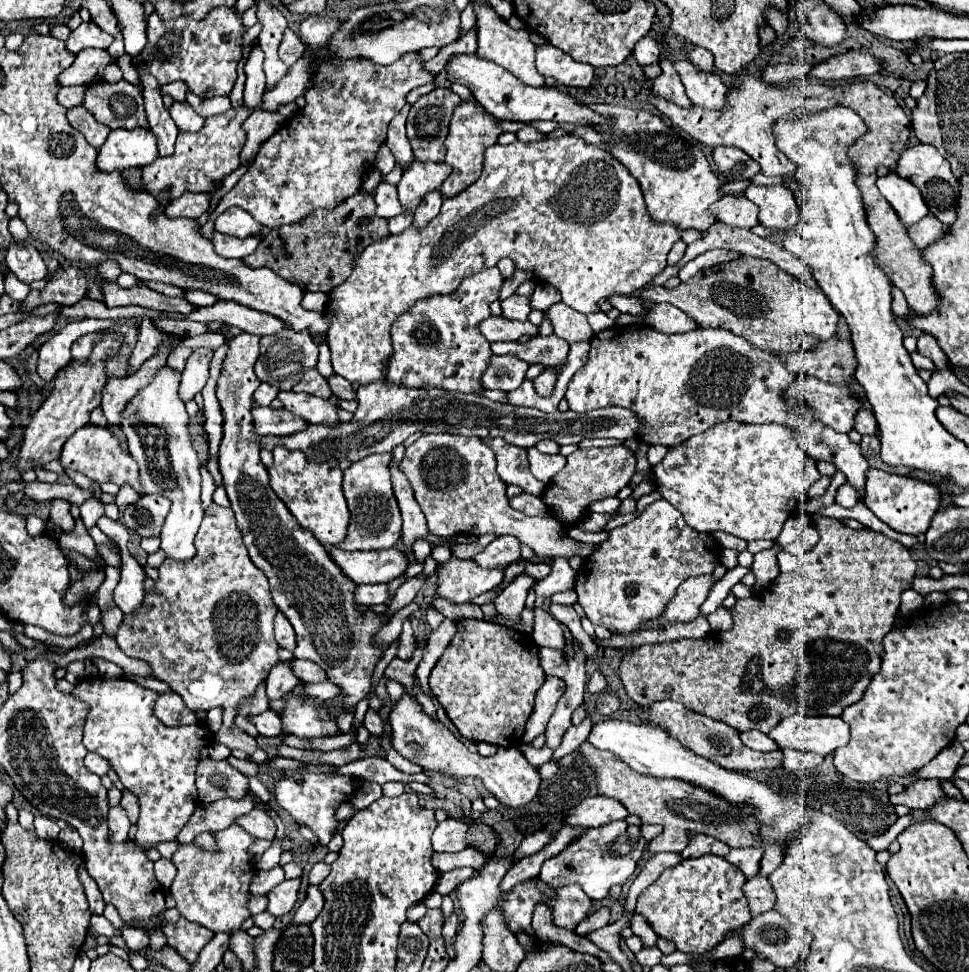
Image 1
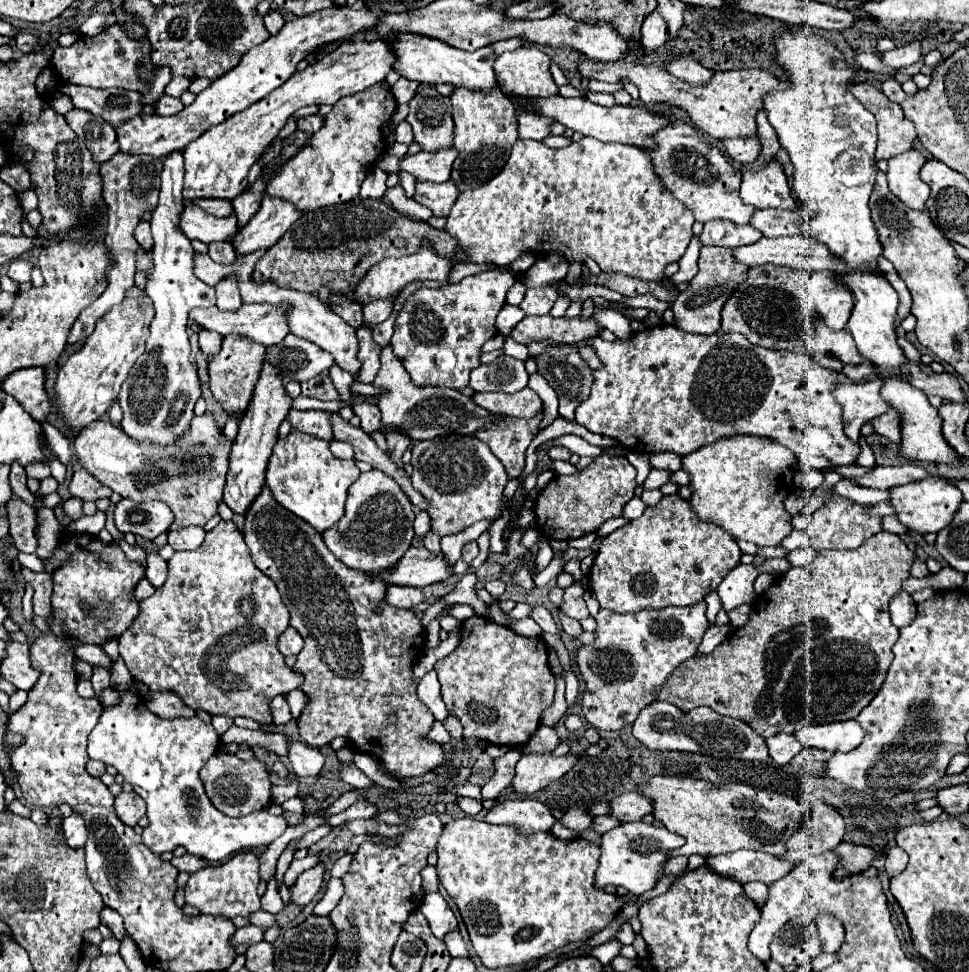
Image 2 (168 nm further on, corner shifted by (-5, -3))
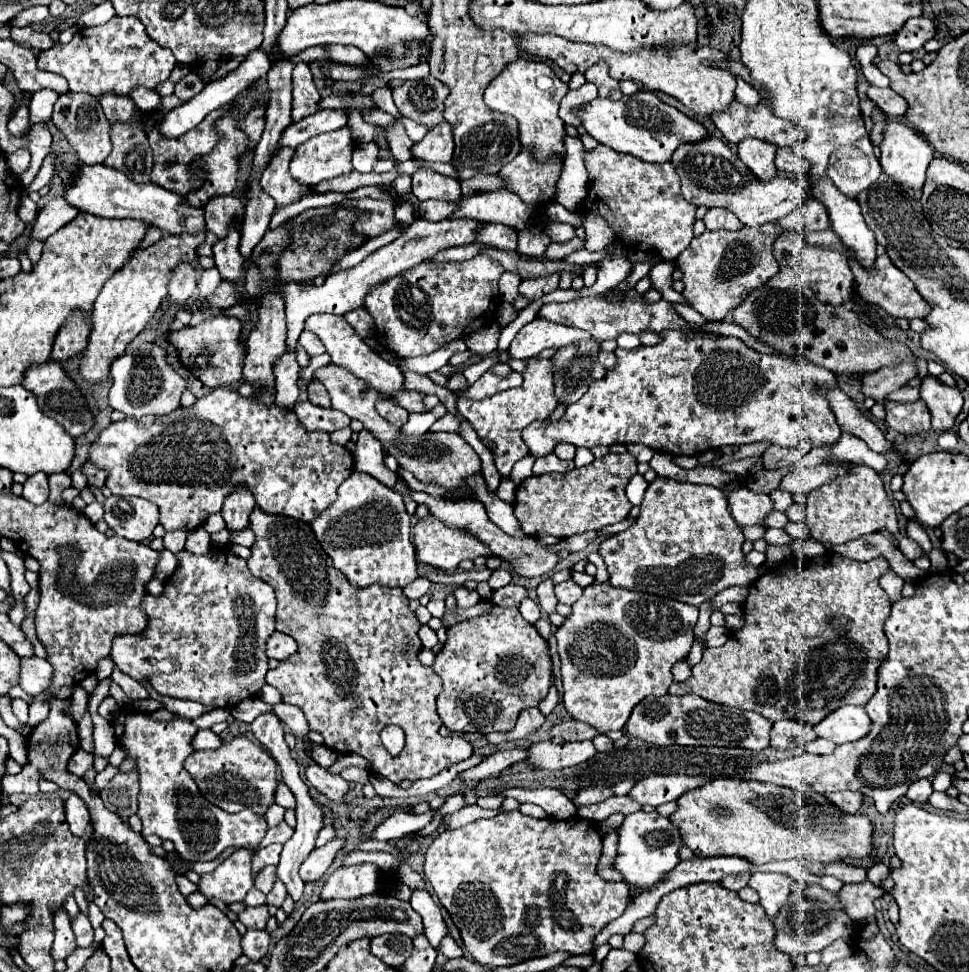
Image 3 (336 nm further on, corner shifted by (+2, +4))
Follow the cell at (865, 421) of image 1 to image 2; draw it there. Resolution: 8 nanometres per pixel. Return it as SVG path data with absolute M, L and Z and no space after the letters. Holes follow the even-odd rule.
M888 409L884 415L874 419L874 431L878 435L884 435L886 439L900 443L902 435L900 435L900 413L896 409Z

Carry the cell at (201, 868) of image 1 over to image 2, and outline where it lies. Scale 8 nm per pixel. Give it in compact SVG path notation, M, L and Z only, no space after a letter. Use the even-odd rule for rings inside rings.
M252 853L236 855L220 867L206 867L192 873L186 885L186 903L198 907L204 915L224 915L228 919L236 915L248 917L260 909L260 897L256 893L258 881L258 857Z

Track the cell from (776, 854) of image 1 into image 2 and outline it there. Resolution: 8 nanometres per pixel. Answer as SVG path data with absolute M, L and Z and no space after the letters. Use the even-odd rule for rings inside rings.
M816 799L812 801L812 813L808 817L808 823L800 831L796 831L792 839L788 839L784 859L798 863L806 861L812 855L822 855L838 847L844 835L846 821L842 813L826 801Z

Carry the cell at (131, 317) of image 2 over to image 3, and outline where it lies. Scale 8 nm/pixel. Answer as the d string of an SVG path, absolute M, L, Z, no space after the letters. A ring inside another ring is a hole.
M205 234L189 236L163 236L159 242L147 248L139 248L129 262L125 262L103 286L99 292L93 312L91 312L91 332L85 346L85 352L79 356L77 372L89 384L99 384L109 378L109 364L125 354L129 342L147 326L151 316L155 314L161 300L167 296L167 280L171 276L171 268L179 260L191 262L197 254L197 246L205 240Z

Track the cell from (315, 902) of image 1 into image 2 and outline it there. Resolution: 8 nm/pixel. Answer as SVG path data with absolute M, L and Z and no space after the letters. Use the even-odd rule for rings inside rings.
M332 877L328 881L324 897L314 907L314 915L330 915L330 911L340 903L342 895L344 895L344 883L342 883L342 879L334 879Z

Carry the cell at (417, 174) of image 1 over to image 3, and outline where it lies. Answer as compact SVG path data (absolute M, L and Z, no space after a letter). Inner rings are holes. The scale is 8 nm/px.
M447 122L431 128L425 138L411 148L413 158L425 162L451 162L453 156L453 132Z

